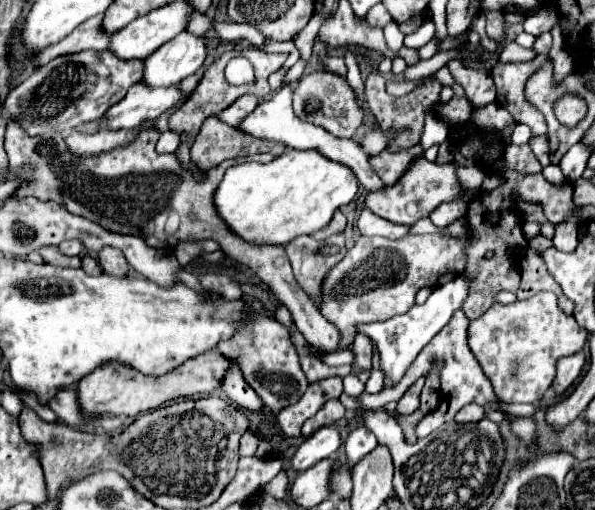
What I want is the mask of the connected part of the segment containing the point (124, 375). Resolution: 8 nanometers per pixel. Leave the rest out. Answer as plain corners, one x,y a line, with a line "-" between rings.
216,349
198,355
192,361
182,363
178,369
162,375
148,377
130,367
122,367
120,363
108,363
80,379
78,383
78,401
88,415
130,415
136,417
140,413
148,413
166,401
188,397
188,395
208,395
220,389
222,377
234,367
234,359
216,353

